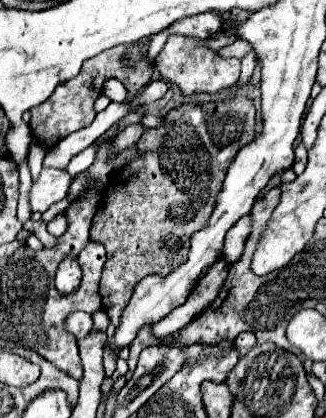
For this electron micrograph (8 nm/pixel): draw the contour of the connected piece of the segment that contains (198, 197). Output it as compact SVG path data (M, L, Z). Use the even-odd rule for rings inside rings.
M242 95L206 105L184 103L178 109L172 109L164 121L166 125L148 129L142 135L138 147L146 153L112 175L90 227L92 243L102 243L106 249L106 263L100 277L100 297L102 309L108 313L114 327L118 327L134 287L146 275L168 275L186 263L190 239L196 231L200 231L200 227L206 227L216 205L216 195L222 191L230 163L244 145L252 143L256 135L256 111L252 99Z

